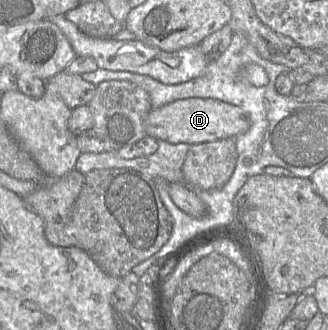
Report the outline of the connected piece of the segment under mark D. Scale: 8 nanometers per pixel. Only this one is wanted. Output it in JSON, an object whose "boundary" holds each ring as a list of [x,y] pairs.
{"boundary":[[[187,98],[176,100],[160,108],[153,108],[145,121],[146,133],[157,140],[172,144],[189,145],[213,142],[246,133],[251,119],[241,107],[213,98]]]}

